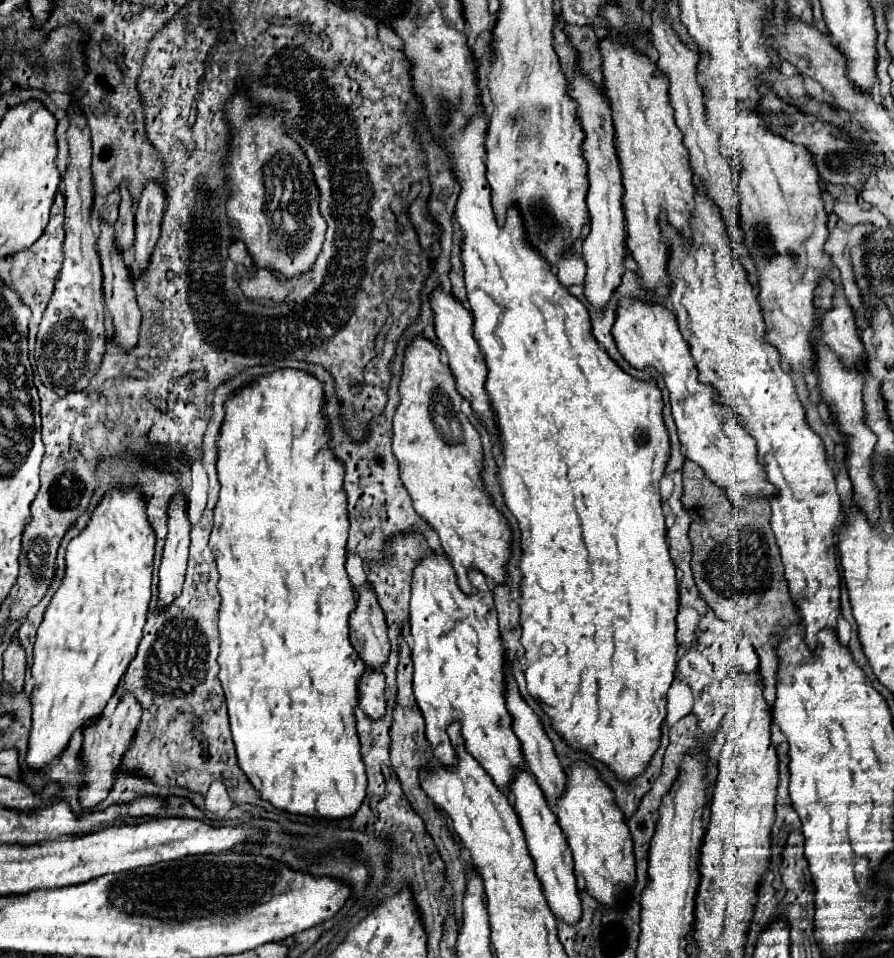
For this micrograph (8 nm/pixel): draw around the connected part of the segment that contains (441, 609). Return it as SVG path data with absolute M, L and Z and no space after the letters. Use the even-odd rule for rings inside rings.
M435 553L415 567L411 597L413 691L425 719L425 737L431 743L435 761L445 767L457 763L447 727L459 723L467 753L481 763L501 791L507 791L515 775L525 769L525 761L505 705L505 649L499 635L493 591L489 591L479 571L469 573L469 579L477 589L473 595L465 595L457 587L449 559Z

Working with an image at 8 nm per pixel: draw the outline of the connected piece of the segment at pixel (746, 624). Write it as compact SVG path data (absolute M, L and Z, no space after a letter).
M685 461L683 465L683 507L691 515L693 523L689 529L689 539L693 543L693 559L691 569L695 577L695 585L701 591L701 597L707 601L707 605L715 611L717 617L729 621L733 627L739 627L743 631L751 633L753 649L759 655L761 675L765 683L765 699L773 707L775 703L775 687L777 687L777 669L779 669L779 655L777 645L781 641L781 635L799 623L799 613L793 607L787 581L783 577L783 563L779 557L779 547L775 541L775 535L771 531L769 519L771 519L771 505L767 499L753 501L753 513L749 511L735 511L731 499L723 489L713 485L703 469L691 461Z

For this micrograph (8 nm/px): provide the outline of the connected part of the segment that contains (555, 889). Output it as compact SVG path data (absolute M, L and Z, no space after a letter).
M523 771L517 775L517 779L511 785L511 795L513 795L513 809L519 815L519 821L527 839L527 847L535 861L535 871L543 885L543 895L551 907L551 913L559 921L567 925L575 925L581 919L581 899L577 893L577 879L573 875L571 849L567 845L565 835L561 833L557 817L547 805L543 791L539 789L535 777L529 771Z

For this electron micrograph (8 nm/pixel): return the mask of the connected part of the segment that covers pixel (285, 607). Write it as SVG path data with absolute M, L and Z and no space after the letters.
M279 369L271 375L263 375L259 377L255 383L239 389L233 399L229 403L225 403L225 423L221 427L221 433L219 433L219 459L217 459L217 473L219 473L219 483L221 483L221 495L219 495L219 501L217 501L217 507L215 507L215 527L213 527L213 533L211 533L211 541L209 541L209 547L213 551L213 557L217 561L217 571L221 575L219 579L219 593L221 593L221 609L219 609L219 635L221 635L221 653L219 653L219 679L221 679L221 685L223 685L223 691L225 691L225 699L227 699L227 709L229 709L229 723L231 723L231 733L233 733L233 743L235 743L235 749L237 749L237 765L243 769L243 773L247 775L247 779L251 781L251 785L255 787L255 791L259 793L259 797L263 801L269 801L273 807L281 809L281 811L287 811L287 813L293 813L293 815L307 815L307 817L313 817L313 819L327 819L327 821L335 821L335 819L347 819L347 817L353 817L353 813L357 813L357 809L361 807L361 801L365 799L367 795L367 777L365 777L365 765L361 761L361 755L359 755L359 737L357 737L357 731L355 731L355 707L357 707L357 701L359 701L359 689L357 689L357 683L361 679L361 675L365 673L365 665L363 661L359 659L359 655L355 653L351 641L349 641L349 615L353 613L355 609L355 591L351 589L349 585L349 577L347 577L347 571L345 571L345 541L347 541L347 529L349 529L349 521L345 517L345 491L343 491L343 467L341 467L341 461L335 459L335 455L329 451L329 435L325 433L325 417L321 413L321 407L323 407L323 385L307 375L305 371L295 371L295 369Z

